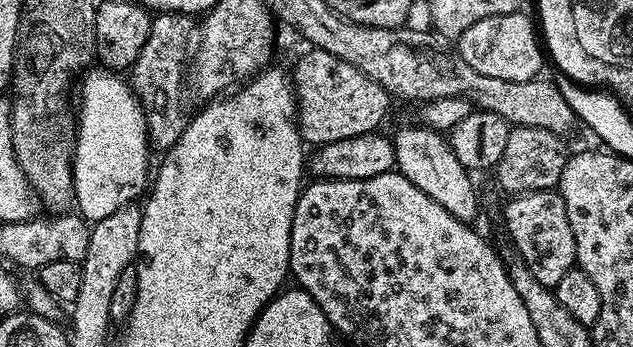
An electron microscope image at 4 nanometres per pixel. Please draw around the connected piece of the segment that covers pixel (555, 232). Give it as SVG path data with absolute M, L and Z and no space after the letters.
M558 191L525 192L510 197L503 220L507 223L507 232L515 243L518 259L529 266L533 278L549 289L554 289L570 268L576 267L575 239L569 226L569 216L565 214L565 202Z

